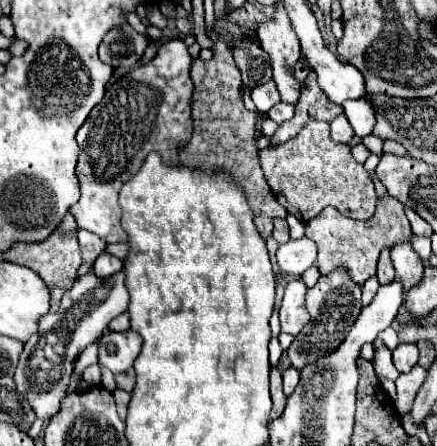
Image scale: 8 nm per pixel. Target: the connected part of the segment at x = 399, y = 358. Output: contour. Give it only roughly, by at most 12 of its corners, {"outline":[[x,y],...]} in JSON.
{"outline":[[398,344],[392,360],[398,372],[418,362],[416,344]]}

